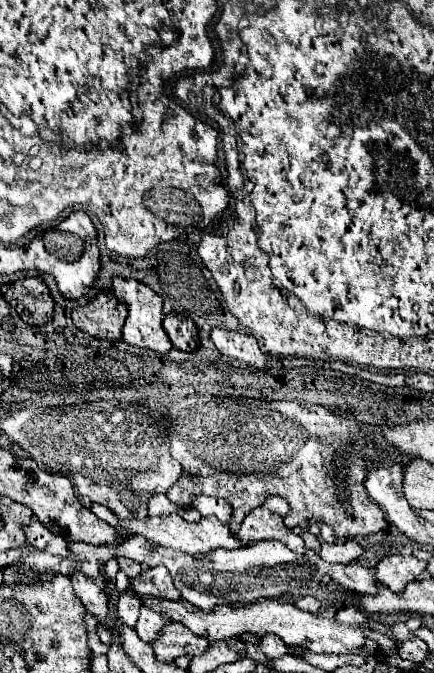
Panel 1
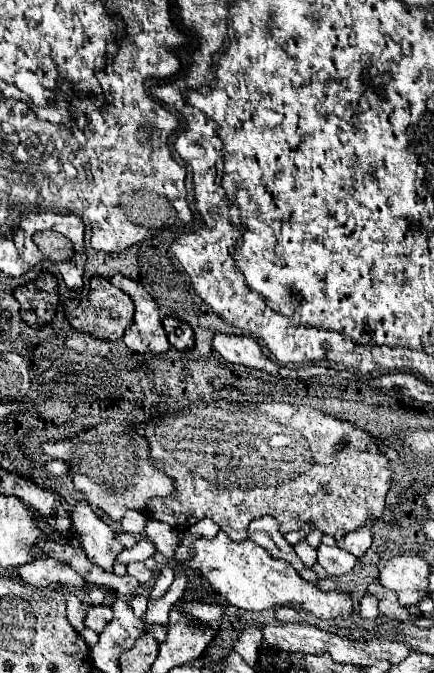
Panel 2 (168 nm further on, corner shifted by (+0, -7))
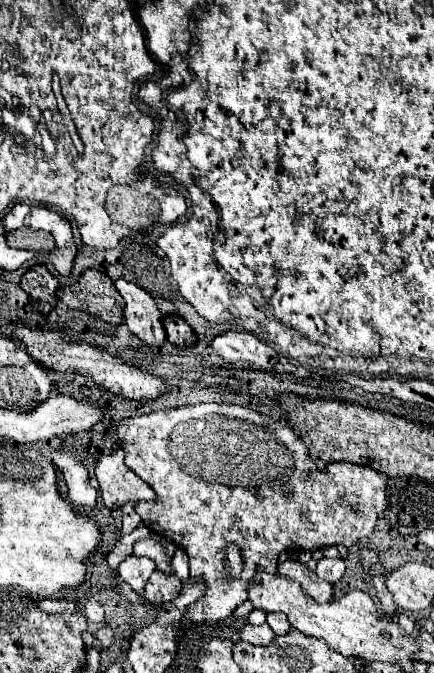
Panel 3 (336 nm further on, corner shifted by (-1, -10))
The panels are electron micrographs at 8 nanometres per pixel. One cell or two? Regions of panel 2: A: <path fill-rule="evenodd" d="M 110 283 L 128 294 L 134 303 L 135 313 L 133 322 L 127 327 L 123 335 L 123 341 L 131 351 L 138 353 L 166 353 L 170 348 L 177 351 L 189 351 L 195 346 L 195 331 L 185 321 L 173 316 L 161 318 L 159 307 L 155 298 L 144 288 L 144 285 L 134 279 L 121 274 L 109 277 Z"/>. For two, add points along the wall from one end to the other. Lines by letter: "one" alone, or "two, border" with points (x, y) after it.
A: two, border (163, 318), (161, 322), (171, 347)

